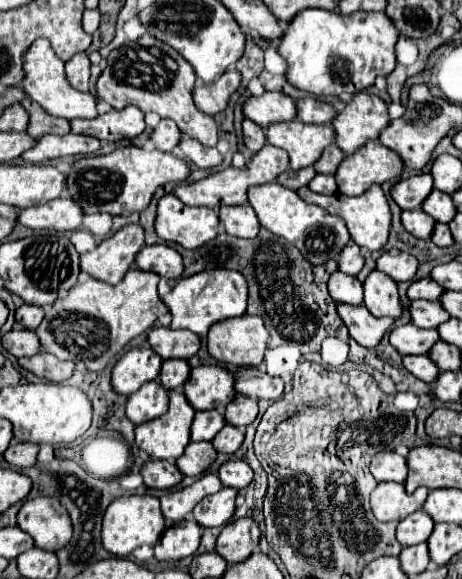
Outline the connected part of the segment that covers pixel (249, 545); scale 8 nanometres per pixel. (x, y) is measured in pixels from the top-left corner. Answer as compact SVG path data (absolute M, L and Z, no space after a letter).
M250 517L236 519L228 525L224 525L222 533L216 541L216 551L230 563L244 561L258 545L260 541L260 529L258 523Z

